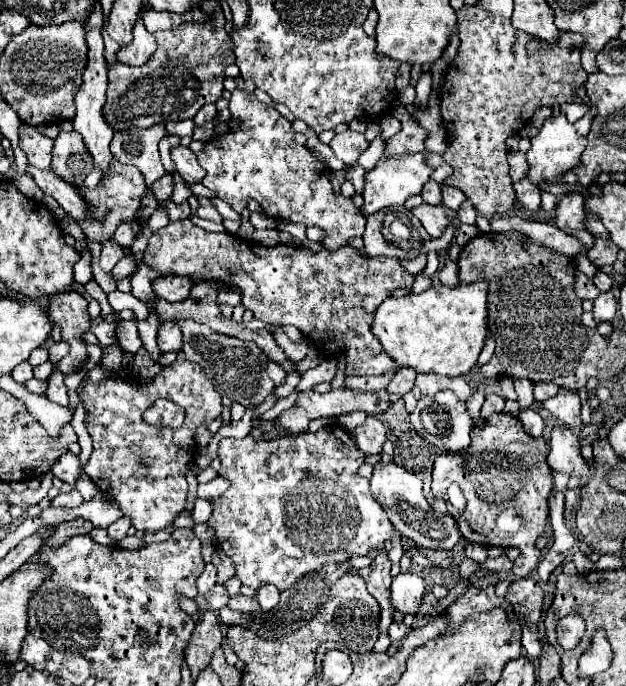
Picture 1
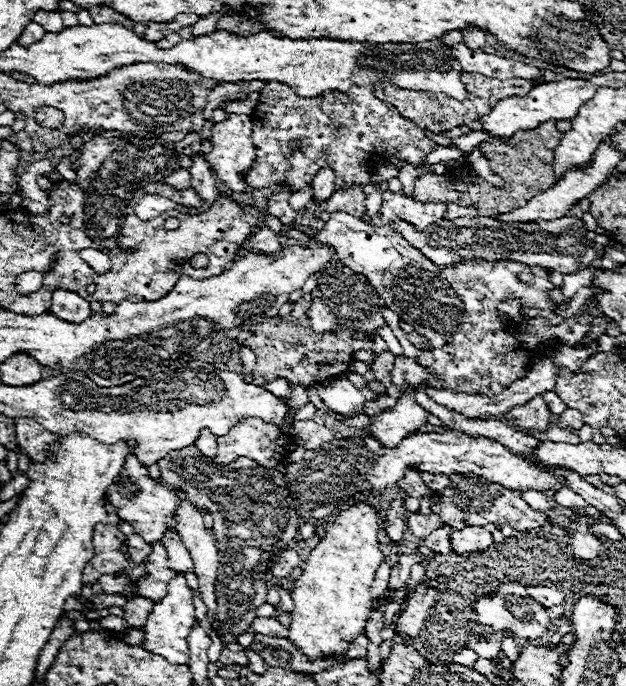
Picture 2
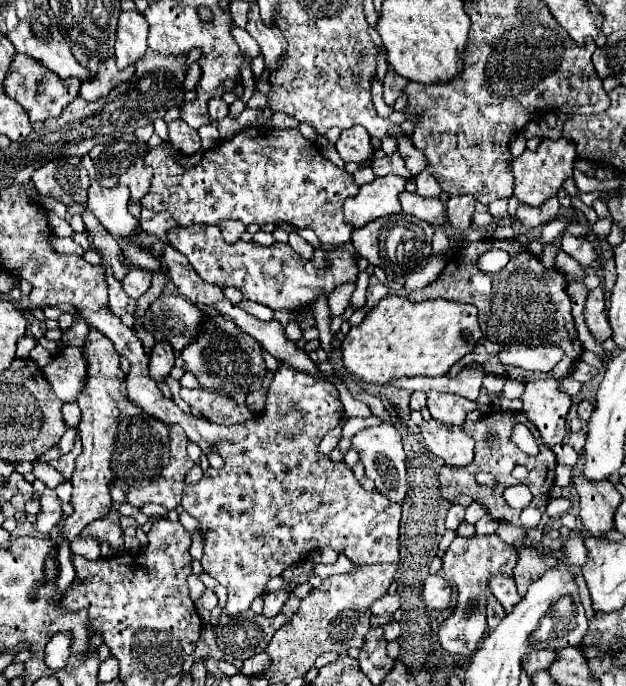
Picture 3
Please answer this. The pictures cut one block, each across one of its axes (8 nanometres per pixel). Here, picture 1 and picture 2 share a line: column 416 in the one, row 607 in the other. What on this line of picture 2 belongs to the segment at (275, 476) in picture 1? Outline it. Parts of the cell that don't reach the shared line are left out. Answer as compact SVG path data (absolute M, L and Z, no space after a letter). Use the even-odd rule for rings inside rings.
M528 586L526 588L528 594L532 594L532 598L536 598L536 602L540 602L546 608L552 608L556 604L564 602L564 594L554 590L554 588L546 588L546 586Z

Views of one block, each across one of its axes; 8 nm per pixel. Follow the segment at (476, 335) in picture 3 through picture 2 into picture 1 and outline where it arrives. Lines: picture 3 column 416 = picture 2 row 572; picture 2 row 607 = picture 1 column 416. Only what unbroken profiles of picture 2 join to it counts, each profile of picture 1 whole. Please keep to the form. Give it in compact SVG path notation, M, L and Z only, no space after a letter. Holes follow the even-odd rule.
M474 282L466 286L446 288L442 284L434 284L422 294L406 294L402 298L386 298L378 310L374 312L372 332L382 342L388 356L398 364L406 368L414 368L420 374L436 372L442 376L462 376L472 366L476 366L478 356L484 346L486 338L486 294L488 294L488 282Z

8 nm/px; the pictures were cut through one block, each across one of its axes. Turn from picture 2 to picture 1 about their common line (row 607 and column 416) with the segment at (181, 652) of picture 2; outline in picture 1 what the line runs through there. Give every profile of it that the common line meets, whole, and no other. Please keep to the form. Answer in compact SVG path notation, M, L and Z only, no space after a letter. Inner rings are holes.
M418 152L418 154L412 154L412 156L400 156L400 158L382 158L374 170L366 172L364 176L364 204L360 208L362 216L368 216L368 214L374 214L386 206L394 206L394 204L404 204L408 196L412 194L420 194L422 186L428 182L432 174L432 168L428 168L424 164L424 152Z

